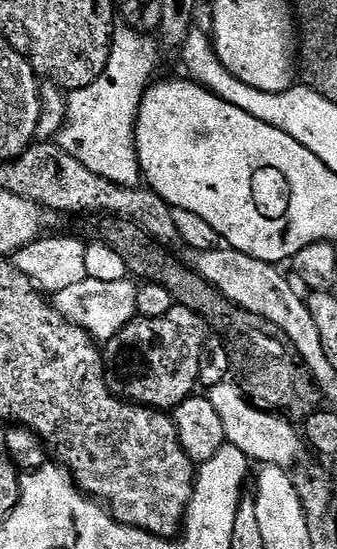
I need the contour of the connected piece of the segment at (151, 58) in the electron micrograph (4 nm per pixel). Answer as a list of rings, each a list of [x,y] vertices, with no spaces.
[[[127,25],[121,28],[121,31],[119,28],[112,32],[112,42],[106,52],[108,64],[99,68],[96,80],[82,89],[67,92],[68,112],[58,142],[63,151],[70,153],[70,157],[78,157],[78,161],[82,161],[82,165],[86,165],[90,173],[98,173],[98,177],[114,181],[114,185],[139,187],[142,183],[142,172],[136,152],[136,114],[140,112],[140,103],[144,99],[146,88],[154,79],[152,74],[156,71],[157,40],[147,39],[146,36],[139,35],[139,30]]]

